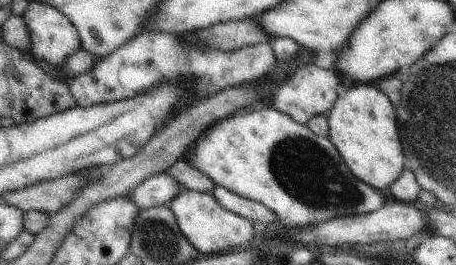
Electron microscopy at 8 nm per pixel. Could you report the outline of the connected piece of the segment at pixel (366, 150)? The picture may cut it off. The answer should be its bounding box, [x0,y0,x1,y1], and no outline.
[327,83,405,189]

